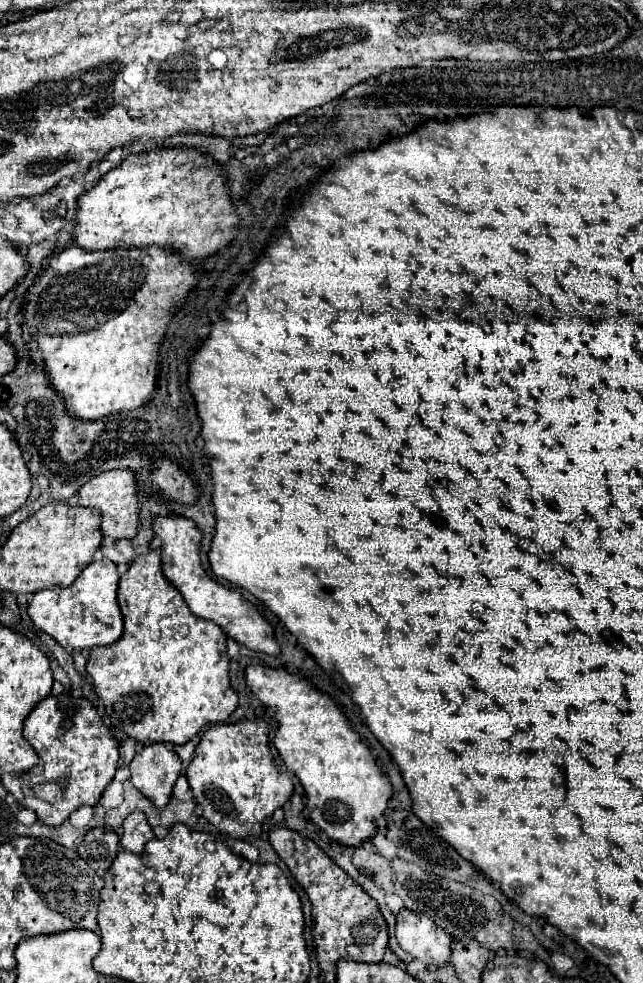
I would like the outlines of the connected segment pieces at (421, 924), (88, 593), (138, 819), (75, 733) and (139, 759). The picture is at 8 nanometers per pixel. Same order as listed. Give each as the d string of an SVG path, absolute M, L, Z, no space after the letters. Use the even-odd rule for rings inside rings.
M408 908L400 910L396 914L396 938L404 952L424 964L444 966L450 960L452 938L428 916L414 914Z
M106 558L94 560L82 570L74 584L66 588L36 592L32 602L28 604L28 616L38 630L52 636L66 650L82 652L94 646L110 646L124 632L122 614L116 600L118 580L120 576L114 562Z
M134 810L132 814L126 816L122 830L124 832L120 838L120 846L130 852L142 852L144 844L154 836L152 828L148 826L148 822L140 810Z
M70 692L44 698L26 718L24 738L38 752L40 764L26 774L2 776L2 786L24 808L36 812L38 820L46 826L60 826L82 804L94 806L118 768L118 740L102 724L92 702ZM66 718L72 722L70 730L62 730Z
M156 742L144 746L130 762L130 782L156 808L164 808L172 796L174 782L182 772L182 762L166 744Z

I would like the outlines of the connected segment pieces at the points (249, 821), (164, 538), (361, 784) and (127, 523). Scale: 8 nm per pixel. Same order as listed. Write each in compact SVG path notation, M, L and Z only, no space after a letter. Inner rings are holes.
M240 720L234 724L220 724L210 728L200 744L196 746L194 760L188 766L188 784L192 788L194 800L202 810L202 816L214 824L220 832L232 836L232 838L246 838L246 836L258 836L264 818L268 818L276 808L282 808L290 796L292 796L292 780L288 774L278 772L274 766L274 756L268 746L268 732L270 724L264 720Z
M158 516L152 522L152 530L154 530L154 536L160 538L160 542L162 542L160 548L162 548L164 578L174 588L178 588L178 592L184 596L184 600L194 616L204 618L204 620L212 620L230 638L234 638L238 644L244 644L250 650L264 652L264 654L278 654L280 652L278 644L274 640L274 632L272 632L270 624L264 620L264 616L250 602L246 602L240 592L218 584L216 580L212 580L204 572L200 556L198 556L202 534L192 520L176 518L176 516Z
M254 664L248 666L244 674L250 692L276 712L278 730L274 746L284 764L304 786L310 820L344 846L354 848L370 840L376 834L376 822L384 816L386 802L392 796L392 784L380 772L370 750L350 728L350 722L336 702L286 670Z
M110 470L106 474L98 474L96 478L86 482L78 490L78 506L100 510L100 514L102 514L100 530L102 530L104 538L122 540L122 538L134 538L136 536L138 498L136 498L136 484L134 484L134 478L132 478L130 472L126 472L126 470Z

